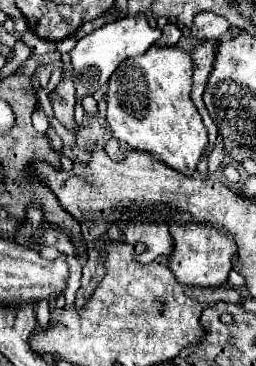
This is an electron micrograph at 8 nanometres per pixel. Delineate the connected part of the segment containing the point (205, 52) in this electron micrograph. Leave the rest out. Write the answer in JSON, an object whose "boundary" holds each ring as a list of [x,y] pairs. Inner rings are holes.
{"boundary":[[[203,40],[201,44],[195,46],[195,50],[191,52],[191,58],[193,58],[193,66],[195,66],[195,72],[193,72],[193,90],[191,90],[191,100],[195,102],[207,130],[209,130],[209,140],[211,144],[207,147],[206,154],[197,165],[197,170],[200,173],[208,172],[208,158],[211,154],[211,150],[215,148],[215,142],[217,142],[217,126],[213,124],[213,120],[209,118],[207,114],[207,108],[203,106],[203,90],[205,90],[205,84],[207,84],[207,76],[211,72],[211,66],[213,66],[213,58],[215,58],[215,46],[217,46],[217,40]]]}

